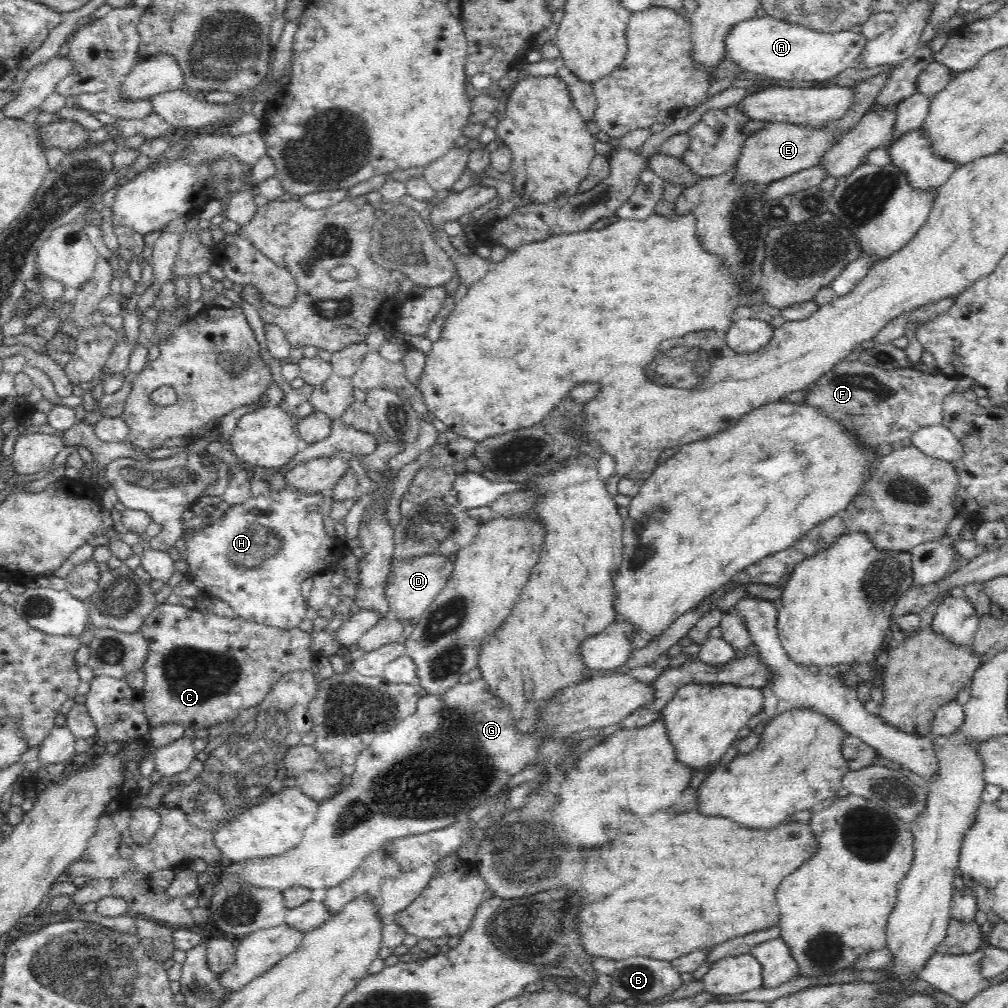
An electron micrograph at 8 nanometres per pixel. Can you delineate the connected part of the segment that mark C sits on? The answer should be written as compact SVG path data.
M181 603L158 605L148 614L140 629L149 648L143 667L146 676L143 692L146 717L151 726L177 722L185 728L209 729L218 722L230 722L241 711L261 704L272 692L272 686L286 674L314 670L321 662L311 649L312 632L299 627L286 630L266 626L238 616L224 617L212 610L203 613L196 607L184 607Z

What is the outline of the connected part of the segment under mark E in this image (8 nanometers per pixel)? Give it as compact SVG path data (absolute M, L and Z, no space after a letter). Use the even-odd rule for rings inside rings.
M787 122L768 123L759 131L753 132L746 139L741 154L737 157L737 161L735 162L734 167L736 167L736 172L734 172L734 176L732 176L732 180L730 181L732 181L732 183L738 183L739 186L742 186L742 183L756 183L766 186L770 185L770 183L775 180L789 177L791 174L796 174L801 170L816 166L818 160L822 158L822 154L824 154L830 146L834 145L834 137L832 137L831 128L834 124L835 123L832 122L830 126L814 129L812 127Z

